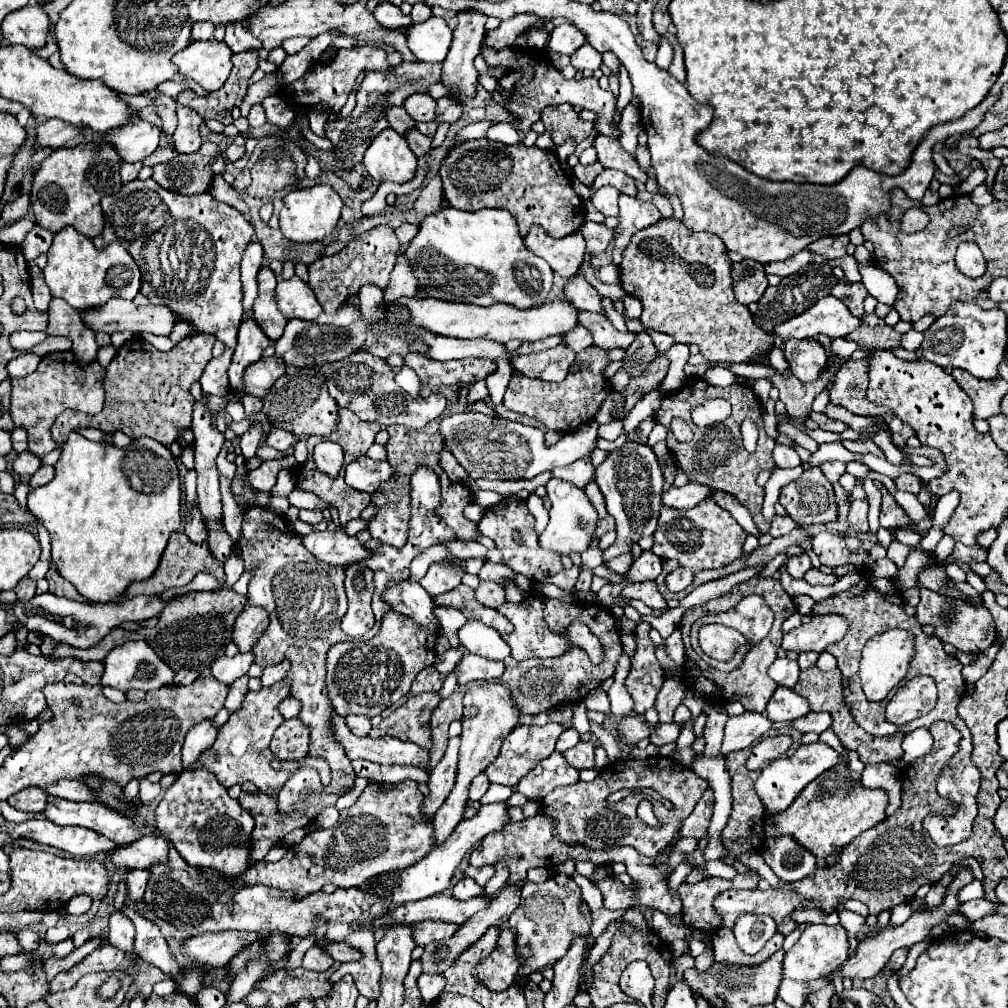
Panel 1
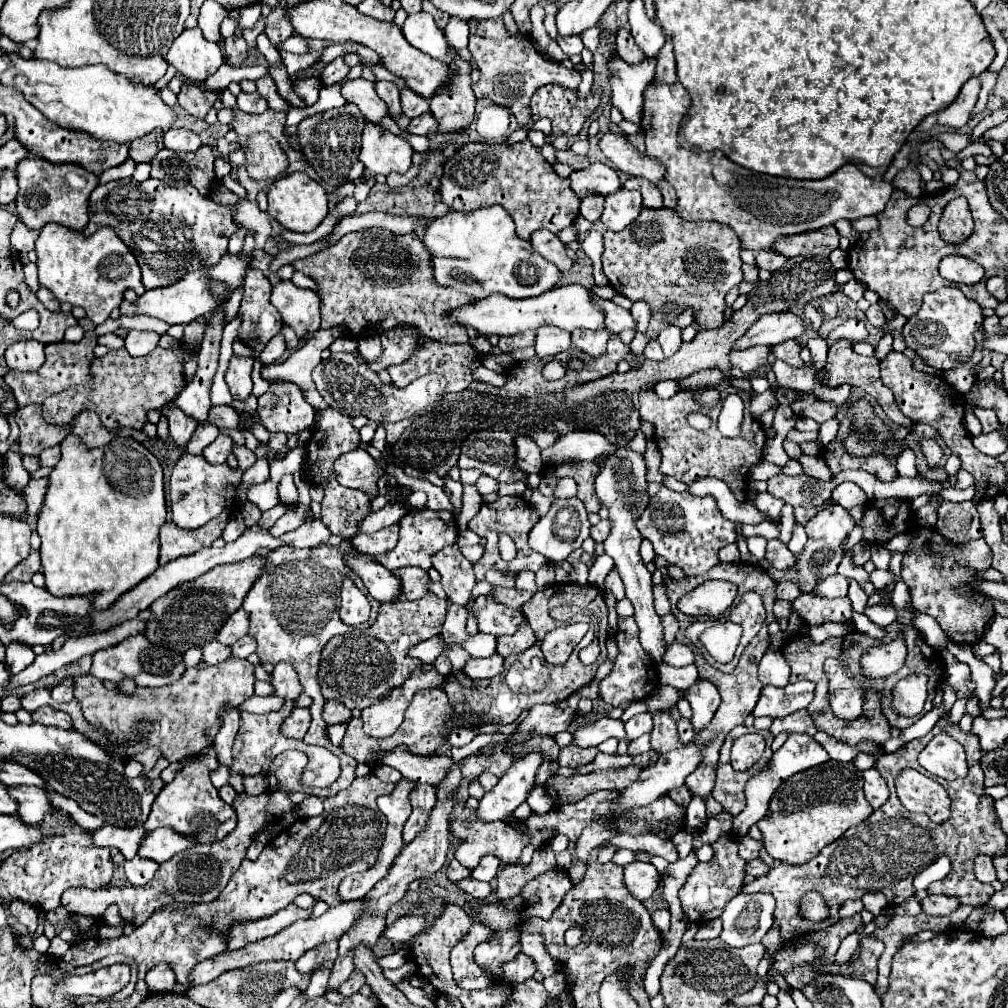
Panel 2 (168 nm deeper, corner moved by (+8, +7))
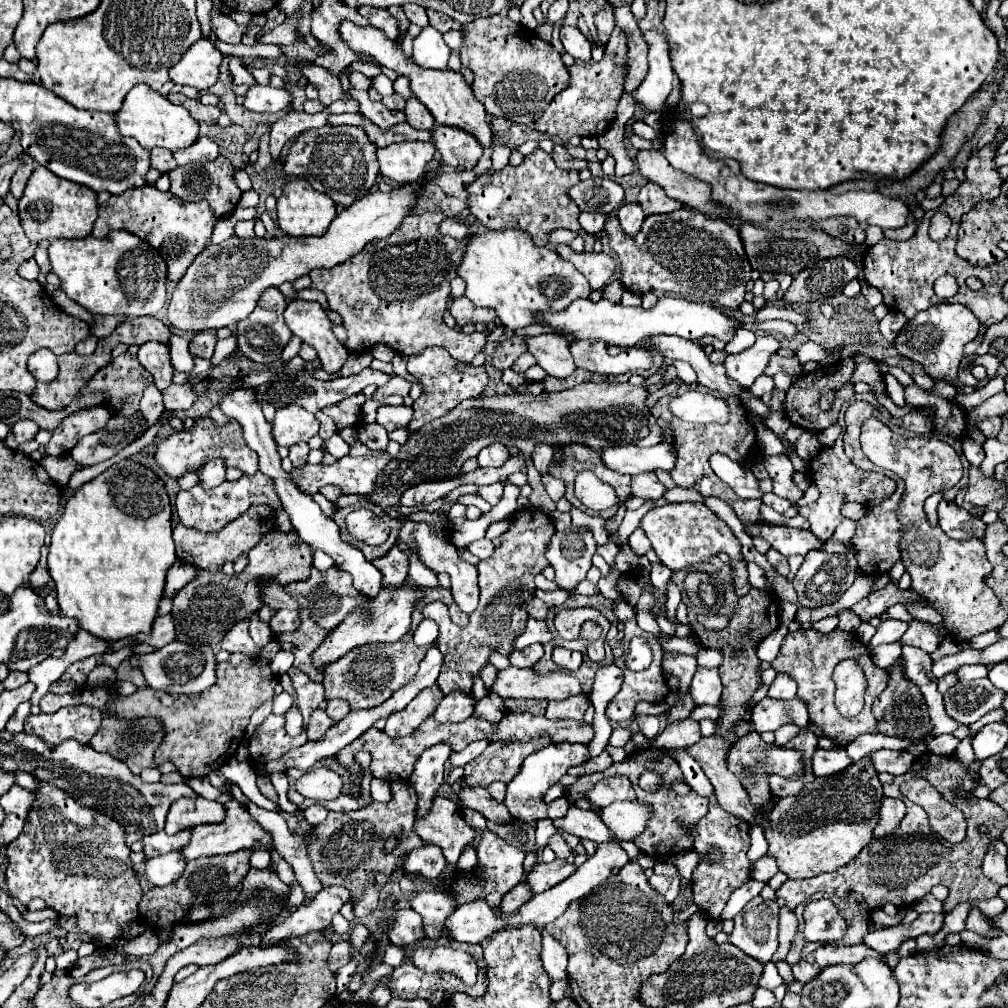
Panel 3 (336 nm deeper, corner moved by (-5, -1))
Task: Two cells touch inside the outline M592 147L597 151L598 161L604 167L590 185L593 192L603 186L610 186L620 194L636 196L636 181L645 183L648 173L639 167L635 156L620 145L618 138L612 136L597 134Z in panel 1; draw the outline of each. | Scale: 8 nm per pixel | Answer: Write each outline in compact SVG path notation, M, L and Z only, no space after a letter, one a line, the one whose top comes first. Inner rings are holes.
M597 134L592 147L597 151L598 161L604 168L622 171L634 181L641 181L641 183L648 180L648 173L639 167L635 156L620 145L618 138Z
M603 168L603 171L597 175L597 178L592 182L590 187L594 192L597 191L597 189L602 189L603 186L610 186L617 189L620 194L634 197L638 192L637 187L635 187L635 183L636 181L634 181L631 177L628 177L628 175L622 171Z

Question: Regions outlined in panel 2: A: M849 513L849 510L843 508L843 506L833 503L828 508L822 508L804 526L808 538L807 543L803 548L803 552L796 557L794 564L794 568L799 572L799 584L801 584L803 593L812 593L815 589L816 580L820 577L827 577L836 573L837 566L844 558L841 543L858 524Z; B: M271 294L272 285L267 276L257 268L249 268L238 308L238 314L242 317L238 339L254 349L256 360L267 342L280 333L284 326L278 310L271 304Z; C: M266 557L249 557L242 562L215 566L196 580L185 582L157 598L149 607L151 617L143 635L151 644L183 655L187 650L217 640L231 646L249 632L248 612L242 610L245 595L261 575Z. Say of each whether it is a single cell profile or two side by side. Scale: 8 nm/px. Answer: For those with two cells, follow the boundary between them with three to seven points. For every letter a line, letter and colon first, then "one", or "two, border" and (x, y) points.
A: one
B: one
C: two, border (241, 609), (237, 609), (219, 628), (216, 639)

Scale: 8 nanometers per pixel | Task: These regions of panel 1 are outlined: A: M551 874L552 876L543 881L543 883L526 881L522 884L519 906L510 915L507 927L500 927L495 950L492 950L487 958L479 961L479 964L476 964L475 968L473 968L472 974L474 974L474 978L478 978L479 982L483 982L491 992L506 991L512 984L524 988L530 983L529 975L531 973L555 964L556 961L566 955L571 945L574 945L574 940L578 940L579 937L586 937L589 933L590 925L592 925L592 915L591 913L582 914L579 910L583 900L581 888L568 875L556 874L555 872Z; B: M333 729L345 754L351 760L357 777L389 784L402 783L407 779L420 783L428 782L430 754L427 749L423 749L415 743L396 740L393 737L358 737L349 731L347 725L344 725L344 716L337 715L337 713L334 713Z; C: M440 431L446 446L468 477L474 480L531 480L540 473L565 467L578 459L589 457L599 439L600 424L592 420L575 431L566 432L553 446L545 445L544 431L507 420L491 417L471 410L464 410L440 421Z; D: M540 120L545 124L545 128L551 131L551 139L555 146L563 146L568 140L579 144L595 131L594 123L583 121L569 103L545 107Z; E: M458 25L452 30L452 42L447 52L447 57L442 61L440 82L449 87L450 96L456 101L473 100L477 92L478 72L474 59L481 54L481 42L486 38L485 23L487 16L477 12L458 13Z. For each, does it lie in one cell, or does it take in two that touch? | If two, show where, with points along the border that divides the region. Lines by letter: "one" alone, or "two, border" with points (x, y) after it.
A: two, border (507, 927), (515, 935), (515, 954), (519, 958), (519, 966), (515, 971), (513, 983)
B: two, border (351, 760), (353, 758), (364, 758), (383, 765), (407, 765), (427, 772)
C: one
D: one
E: one

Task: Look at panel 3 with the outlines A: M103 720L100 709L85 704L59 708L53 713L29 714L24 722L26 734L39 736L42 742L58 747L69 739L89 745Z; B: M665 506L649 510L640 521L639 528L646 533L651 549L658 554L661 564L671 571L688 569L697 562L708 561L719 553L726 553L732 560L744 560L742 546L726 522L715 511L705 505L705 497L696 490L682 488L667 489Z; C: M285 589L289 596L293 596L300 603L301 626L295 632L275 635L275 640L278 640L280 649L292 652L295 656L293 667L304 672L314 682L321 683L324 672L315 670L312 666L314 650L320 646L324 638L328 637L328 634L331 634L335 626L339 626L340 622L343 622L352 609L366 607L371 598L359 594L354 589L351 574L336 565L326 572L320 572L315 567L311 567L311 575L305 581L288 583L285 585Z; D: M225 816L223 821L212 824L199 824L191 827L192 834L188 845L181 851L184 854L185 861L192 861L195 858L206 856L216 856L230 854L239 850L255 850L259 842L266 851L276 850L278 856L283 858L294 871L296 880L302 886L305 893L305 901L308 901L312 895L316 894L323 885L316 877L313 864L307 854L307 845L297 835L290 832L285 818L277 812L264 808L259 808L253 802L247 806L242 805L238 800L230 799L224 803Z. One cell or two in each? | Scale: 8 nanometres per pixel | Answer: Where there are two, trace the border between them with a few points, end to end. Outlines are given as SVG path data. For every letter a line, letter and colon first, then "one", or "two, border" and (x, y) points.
A: one
B: two, border (667, 503), (690, 501), (704, 504)
C: one
D: two, border (247, 806), (251, 816), (271, 834), (273, 847)

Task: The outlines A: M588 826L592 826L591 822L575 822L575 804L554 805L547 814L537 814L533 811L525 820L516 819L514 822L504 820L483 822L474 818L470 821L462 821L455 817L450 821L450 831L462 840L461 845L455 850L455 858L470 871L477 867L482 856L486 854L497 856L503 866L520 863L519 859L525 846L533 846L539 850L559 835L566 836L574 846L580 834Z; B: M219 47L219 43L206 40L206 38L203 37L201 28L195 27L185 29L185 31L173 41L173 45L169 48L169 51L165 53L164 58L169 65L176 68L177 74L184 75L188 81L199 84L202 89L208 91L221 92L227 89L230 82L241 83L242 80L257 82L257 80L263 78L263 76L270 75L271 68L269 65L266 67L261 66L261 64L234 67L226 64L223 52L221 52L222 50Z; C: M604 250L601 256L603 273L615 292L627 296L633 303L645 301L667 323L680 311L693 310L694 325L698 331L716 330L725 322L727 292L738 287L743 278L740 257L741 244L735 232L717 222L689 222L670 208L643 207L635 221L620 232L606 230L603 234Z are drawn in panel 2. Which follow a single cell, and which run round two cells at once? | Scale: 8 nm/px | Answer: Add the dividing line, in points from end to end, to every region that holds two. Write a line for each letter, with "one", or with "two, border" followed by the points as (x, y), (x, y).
A: one
B: two, border (225, 62), (212, 73), (200, 84)
C: one

